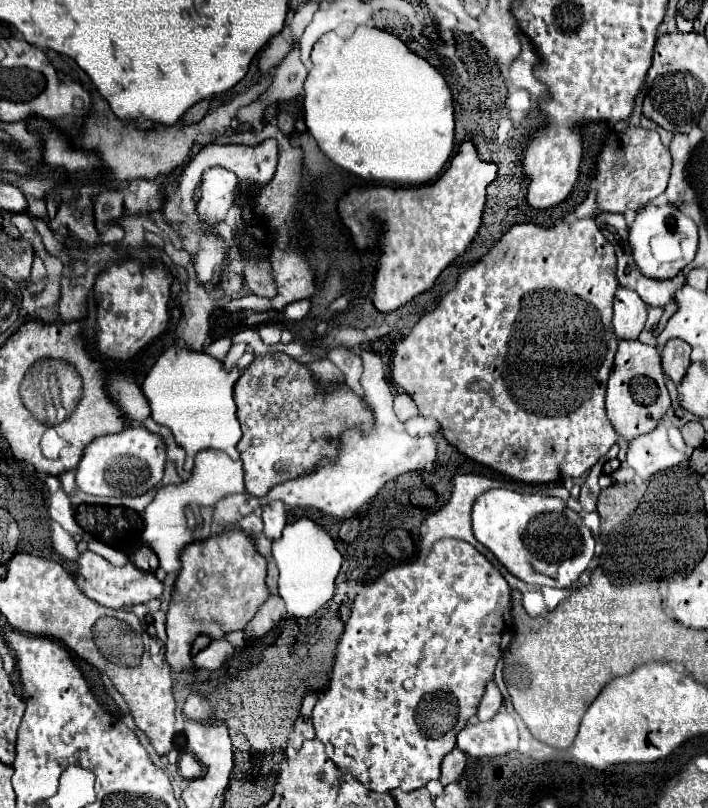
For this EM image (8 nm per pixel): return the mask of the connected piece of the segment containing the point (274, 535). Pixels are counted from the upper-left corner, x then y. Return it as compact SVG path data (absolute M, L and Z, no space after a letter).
M270 503L264 507L264 535L272 539L280 539L282 531L286 527L286 507L282 503Z

